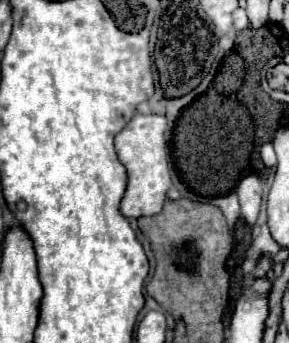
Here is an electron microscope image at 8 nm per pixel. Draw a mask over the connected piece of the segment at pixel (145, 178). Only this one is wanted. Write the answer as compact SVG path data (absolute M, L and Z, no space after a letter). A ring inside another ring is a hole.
M134 114L134 118L128 122L128 126L116 136L116 152L128 174L128 186L126 186L124 198L120 202L120 212L126 218L154 216L162 210L166 192L172 186L164 130L166 130L164 116Z

